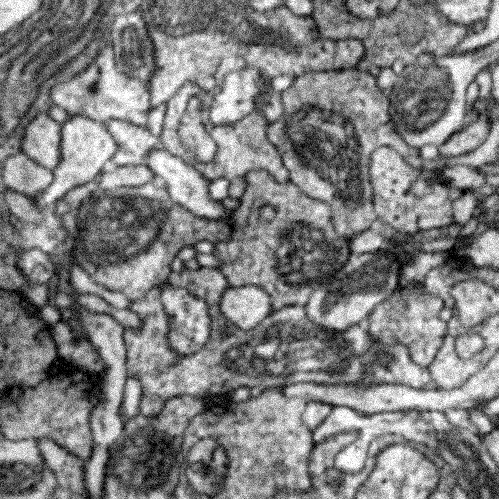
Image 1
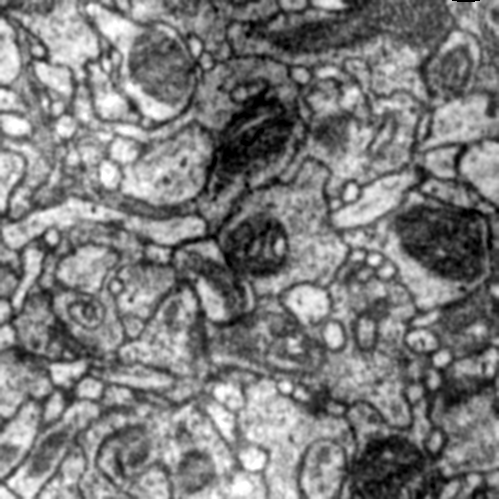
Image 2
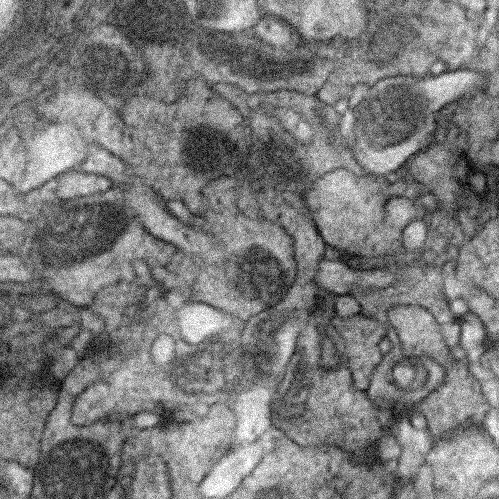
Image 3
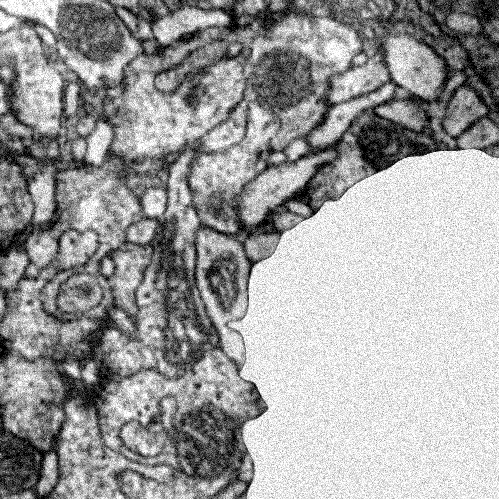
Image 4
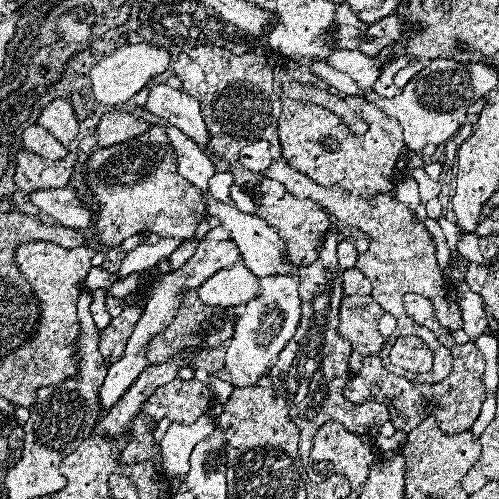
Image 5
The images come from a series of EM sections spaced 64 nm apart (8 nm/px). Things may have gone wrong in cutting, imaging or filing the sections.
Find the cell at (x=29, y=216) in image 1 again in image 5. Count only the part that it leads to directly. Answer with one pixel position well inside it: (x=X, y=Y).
(x=31, y=172)

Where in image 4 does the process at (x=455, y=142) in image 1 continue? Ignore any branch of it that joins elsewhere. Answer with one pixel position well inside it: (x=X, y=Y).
(x=36, y=95)

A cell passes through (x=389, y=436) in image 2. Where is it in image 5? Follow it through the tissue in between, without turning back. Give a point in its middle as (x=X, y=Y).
(x=64, y=414)

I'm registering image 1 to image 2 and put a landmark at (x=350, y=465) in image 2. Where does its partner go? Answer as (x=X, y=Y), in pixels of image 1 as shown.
(x=187, y=461)

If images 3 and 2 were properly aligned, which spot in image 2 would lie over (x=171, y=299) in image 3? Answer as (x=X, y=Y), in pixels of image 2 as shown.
(x=335, y=285)

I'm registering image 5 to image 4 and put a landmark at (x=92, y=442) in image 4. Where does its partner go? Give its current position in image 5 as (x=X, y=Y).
(x=374, y=498)

